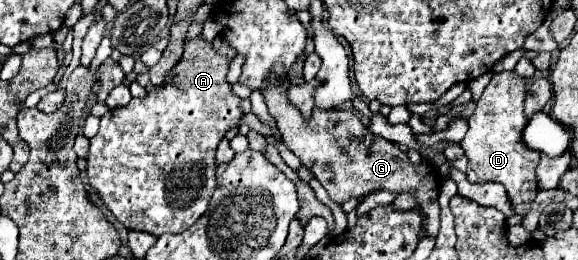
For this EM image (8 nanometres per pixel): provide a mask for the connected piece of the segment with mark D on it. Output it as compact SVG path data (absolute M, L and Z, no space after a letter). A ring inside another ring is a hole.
M514 71L496 73L488 87L484 89L482 97L476 101L476 111L468 121L468 133L462 139L462 149L468 157L468 179L486 183L496 181L506 187L506 193L510 197L512 207L518 215L526 215L530 205L536 197L536 175L534 169L538 165L540 153L534 153L532 149L526 149L520 133L524 129L524 123L528 121L522 113L522 101L526 97L526 83L520 75Z

